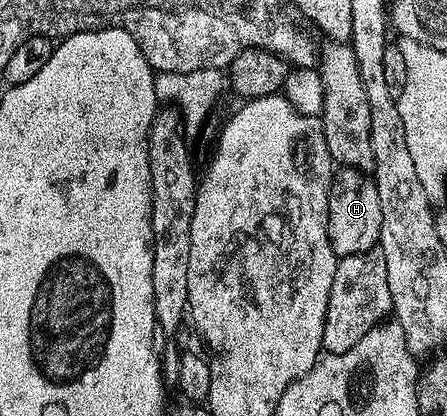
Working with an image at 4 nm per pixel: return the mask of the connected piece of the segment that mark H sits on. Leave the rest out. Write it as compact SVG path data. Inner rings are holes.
M338 168L329 192L329 246L337 252L338 258L370 252L380 242L382 223L377 182L360 169Z

